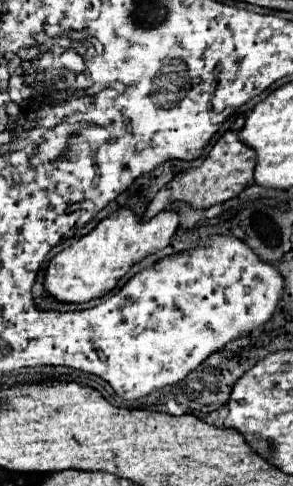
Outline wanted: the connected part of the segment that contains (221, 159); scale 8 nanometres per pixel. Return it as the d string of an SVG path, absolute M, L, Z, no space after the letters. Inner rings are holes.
M228 131L218 139L218 143L212 147L210 155L206 157L206 161L202 165L188 169L184 173L178 173L166 187L162 187L158 191L154 201L148 205L142 221L152 219L154 215L164 211L174 201L184 201L192 209L208 209L212 205L220 205L220 203L224 203L224 201L228 201L228 199L232 199L244 191L244 187L252 179L254 165L256 165L254 149L244 145L234 131Z

